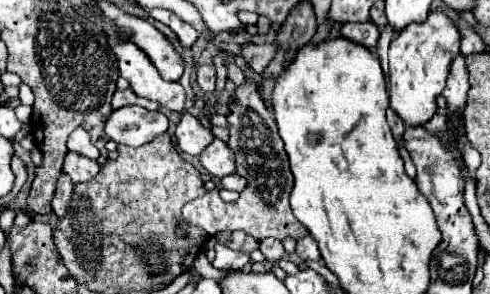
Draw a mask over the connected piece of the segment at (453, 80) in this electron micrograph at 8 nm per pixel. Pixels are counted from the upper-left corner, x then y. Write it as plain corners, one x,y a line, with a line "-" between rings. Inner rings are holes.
458,54
458,56
452,60
450,74
448,74
448,82
446,82
446,88
444,88
444,92
442,92
442,94
446,94
448,110
464,108
468,90
470,90
470,84
468,84
466,60
464,60
462,54

